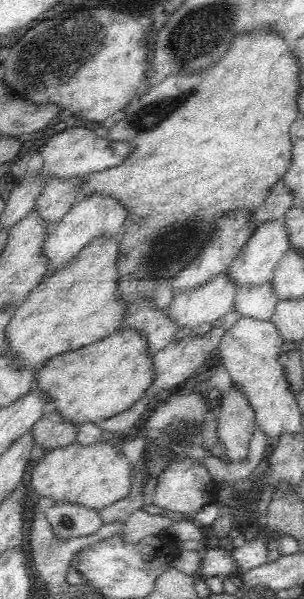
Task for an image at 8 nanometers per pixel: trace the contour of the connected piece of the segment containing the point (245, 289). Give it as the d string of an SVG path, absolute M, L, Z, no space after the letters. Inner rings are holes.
M272 281L243 284L237 288L233 310L240 312L241 316L268 320L272 318L278 301L272 289Z

